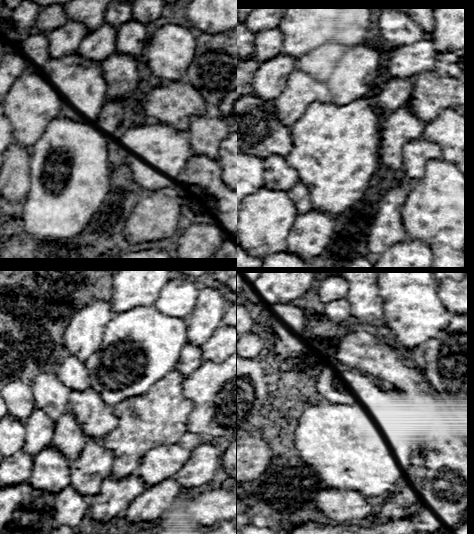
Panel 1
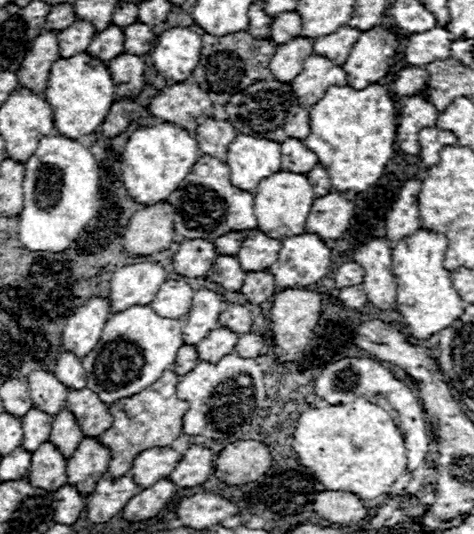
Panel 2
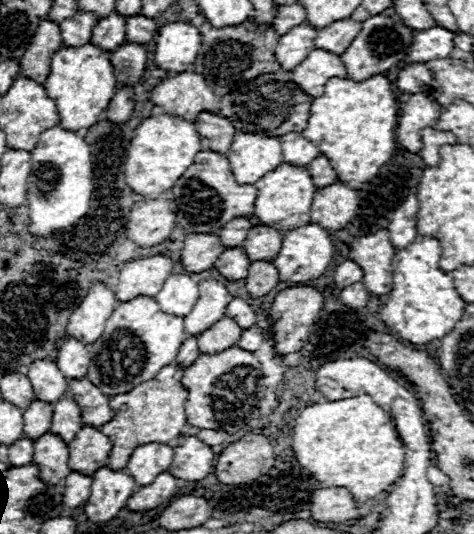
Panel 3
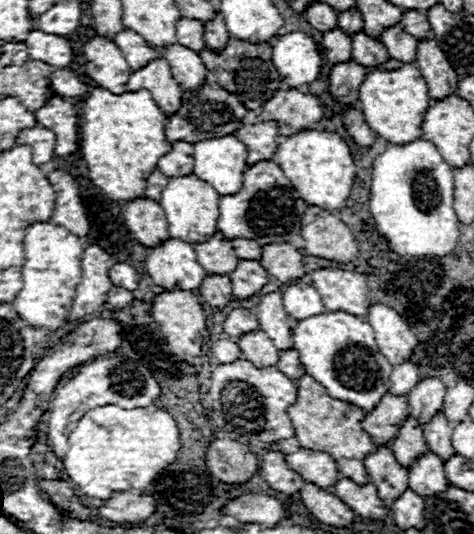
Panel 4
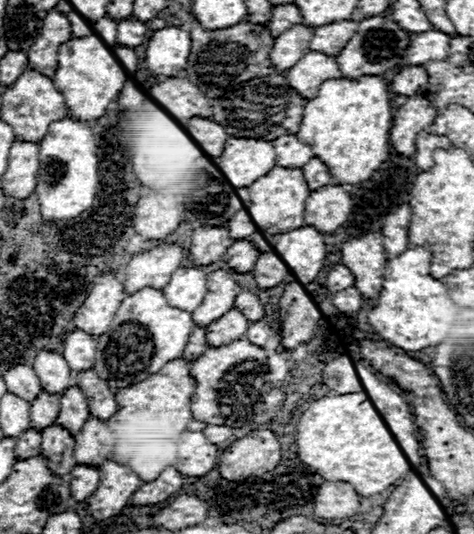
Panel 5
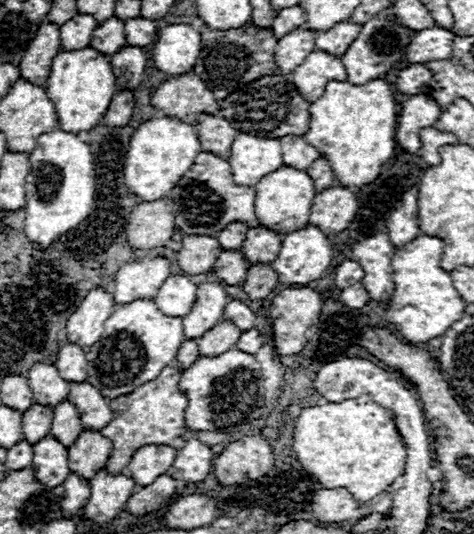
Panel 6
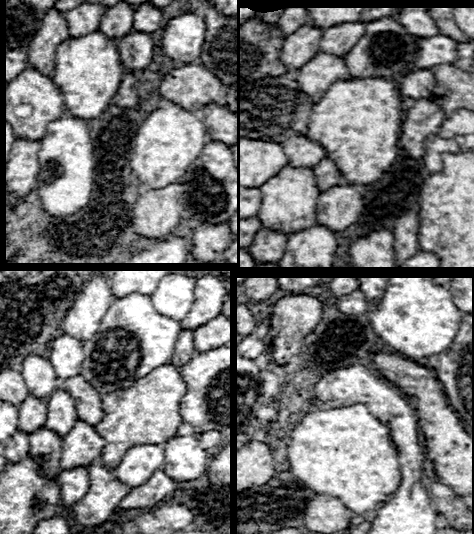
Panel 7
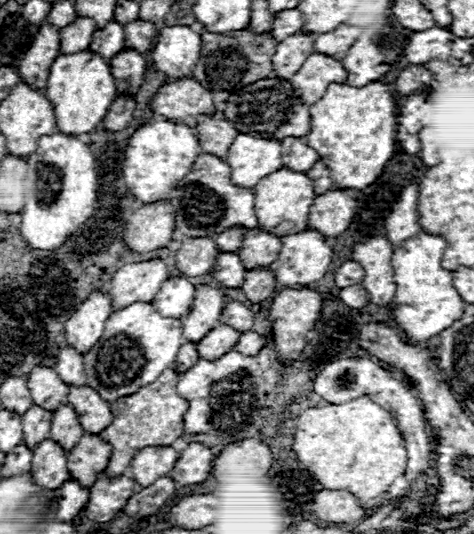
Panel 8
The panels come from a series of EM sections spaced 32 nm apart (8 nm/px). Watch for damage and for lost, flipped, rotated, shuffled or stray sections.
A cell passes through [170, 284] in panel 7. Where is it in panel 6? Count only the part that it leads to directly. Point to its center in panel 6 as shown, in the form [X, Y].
[176, 298]

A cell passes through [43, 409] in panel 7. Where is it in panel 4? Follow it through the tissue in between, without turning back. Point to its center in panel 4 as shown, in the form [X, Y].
[437, 435]

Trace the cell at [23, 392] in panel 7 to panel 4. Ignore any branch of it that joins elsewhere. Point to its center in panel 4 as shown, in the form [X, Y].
[457, 400]

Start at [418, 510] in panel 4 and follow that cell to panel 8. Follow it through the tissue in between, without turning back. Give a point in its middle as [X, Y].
[72, 499]

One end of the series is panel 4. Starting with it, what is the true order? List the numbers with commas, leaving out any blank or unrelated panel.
4, 1, 2, 8, 6, 3, 5, 7

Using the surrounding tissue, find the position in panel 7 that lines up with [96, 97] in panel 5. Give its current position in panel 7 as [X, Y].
[93, 99]

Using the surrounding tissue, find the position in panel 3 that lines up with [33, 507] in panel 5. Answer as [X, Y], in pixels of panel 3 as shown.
[28, 511]

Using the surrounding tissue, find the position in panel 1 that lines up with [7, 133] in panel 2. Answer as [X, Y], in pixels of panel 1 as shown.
[15, 115]

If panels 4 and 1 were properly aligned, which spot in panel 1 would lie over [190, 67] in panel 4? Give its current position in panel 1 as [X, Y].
[266, 81]

